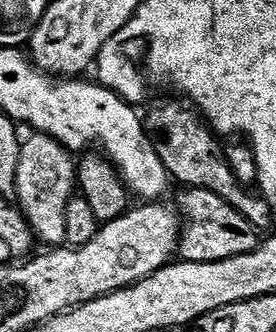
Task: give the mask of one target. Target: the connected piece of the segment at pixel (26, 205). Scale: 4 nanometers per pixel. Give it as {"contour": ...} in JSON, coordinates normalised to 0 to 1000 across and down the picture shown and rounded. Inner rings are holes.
{"contour":[[[159,407],[91,413],[62,506],[62,614],[105,666],[123,717],[163,744],[236,738],[243,708],[243,611],[272,590],[279,497],[268,464],[199,422]]]}

